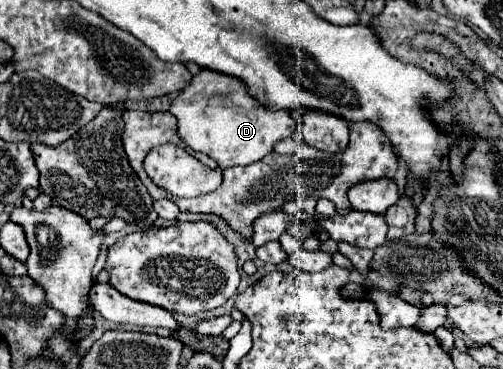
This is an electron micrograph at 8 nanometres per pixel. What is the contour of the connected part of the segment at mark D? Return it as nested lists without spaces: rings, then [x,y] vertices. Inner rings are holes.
[[[201,69],[201,73],[193,77],[191,85],[177,95],[169,111],[179,121],[179,137],[193,151],[201,151],[217,161],[221,171],[233,165],[249,165],[259,161],[273,151],[277,141],[287,139],[297,131],[297,123],[289,111],[267,111],[247,95],[247,87],[239,79],[205,69]],[[213,95],[235,95],[239,105],[211,107],[209,97]]]

